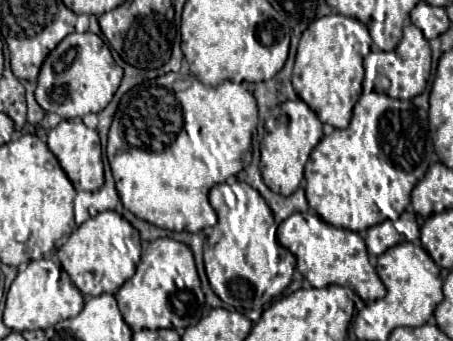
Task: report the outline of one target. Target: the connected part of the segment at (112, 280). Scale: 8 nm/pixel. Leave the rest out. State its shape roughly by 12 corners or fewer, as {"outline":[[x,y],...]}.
{"outline":[[109,210],[83,222],[57,258],[83,296],[133,276],[141,238]]}

